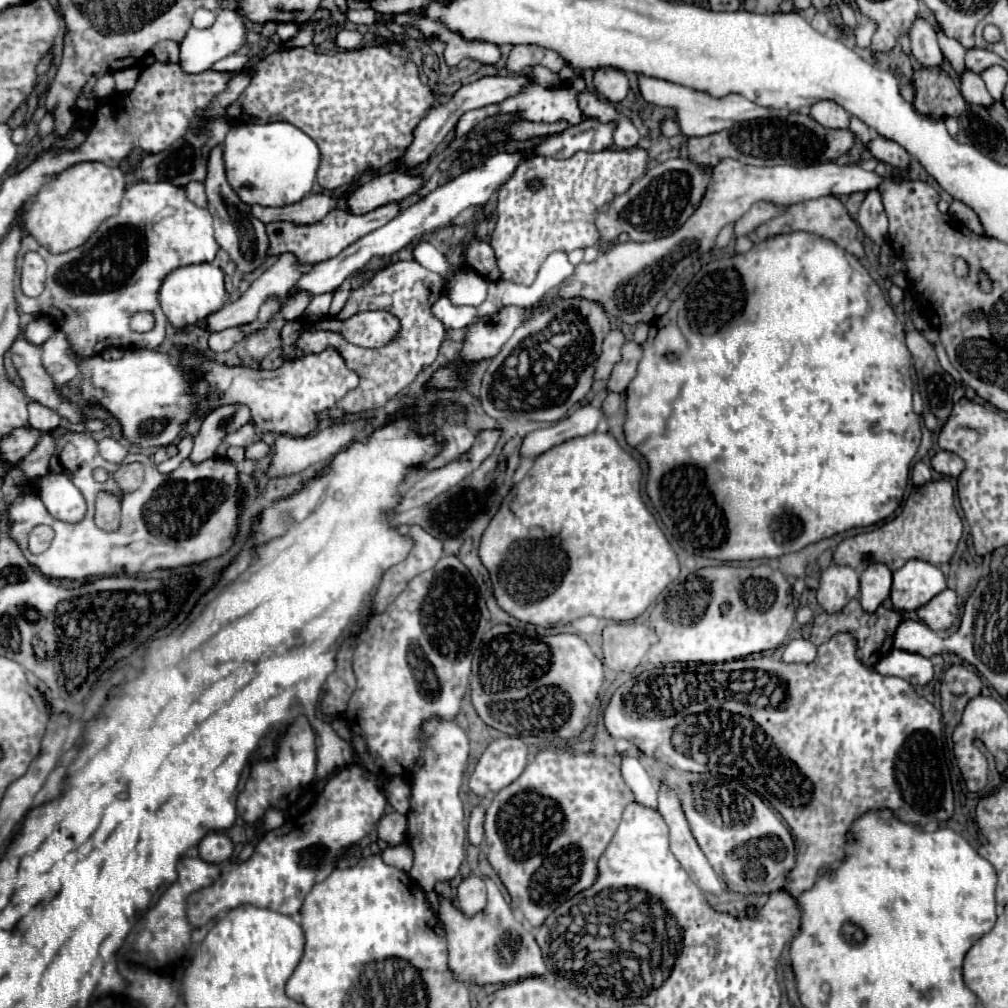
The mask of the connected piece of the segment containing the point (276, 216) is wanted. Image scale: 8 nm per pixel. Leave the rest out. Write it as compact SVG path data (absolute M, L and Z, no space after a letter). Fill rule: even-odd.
M311 193L311 195L305 195L299 203L279 207L279 209L251 205L251 213L261 223L289 221L289 223L295 223L295 225L309 225L309 223L321 221L333 207L335 207L333 197L329 197L325 193L317 193L317 195Z

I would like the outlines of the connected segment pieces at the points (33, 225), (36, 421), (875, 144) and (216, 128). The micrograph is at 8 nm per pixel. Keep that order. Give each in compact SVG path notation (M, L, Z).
M77 163L43 187L29 211L25 211L23 223L27 233L47 247L47 251L65 253L81 247L105 219L119 211L123 193L125 175L119 167L109 167L105 163Z
M31 401L27 405L29 409L29 425L39 429L39 431L49 431L49 429L57 429L61 423L61 417L55 415L55 411L51 411L49 407L43 407L41 403Z
M877 135L867 143L867 149L875 159L879 159L879 161L895 167L895 169L907 171L907 167L909 167L909 159L911 159L909 153L899 143L891 141L891 139Z
M235 75L231 79L231 83L227 85L227 91L223 91L223 95L215 97L211 107L205 111L207 117L213 117L213 121L207 123L205 131L201 135L187 133L183 139L175 141L167 151L161 151L161 153L155 153L155 155L147 155L141 161L141 165L137 167L135 177L141 179L141 181L149 181L149 183L167 181L167 183L175 183L175 185L187 185L191 181L205 181L205 177L207 177L207 155L209 155L209 151L213 147L223 145L225 133L229 131L229 123L225 119L225 107L231 105L239 97L239 93L247 87L247 83L249 83L249 75Z

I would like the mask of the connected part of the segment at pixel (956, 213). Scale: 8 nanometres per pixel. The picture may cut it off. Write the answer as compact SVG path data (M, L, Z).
M953 201L953 203L949 205L949 213L951 213L957 221L961 221L965 227L969 227L973 233L983 235L983 227L981 227L977 215L975 215L965 203L961 203L961 201Z

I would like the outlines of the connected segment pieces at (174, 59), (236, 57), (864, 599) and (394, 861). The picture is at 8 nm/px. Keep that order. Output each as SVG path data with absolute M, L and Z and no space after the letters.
M161 41L153 47L151 51L155 55L157 61L163 61L163 63L179 63L179 47L177 43L171 43L171 41Z
M234 53L214 63L211 69L214 71L237 72L243 70L249 61L250 57Z
M873 563L861 573L859 603L865 611L875 611L891 593L891 571L883 563Z
M401 843L397 847L387 847L383 853L381 853L383 861L387 865L393 865L393 867L399 867L401 871L409 871L413 867L413 851L407 843Z

